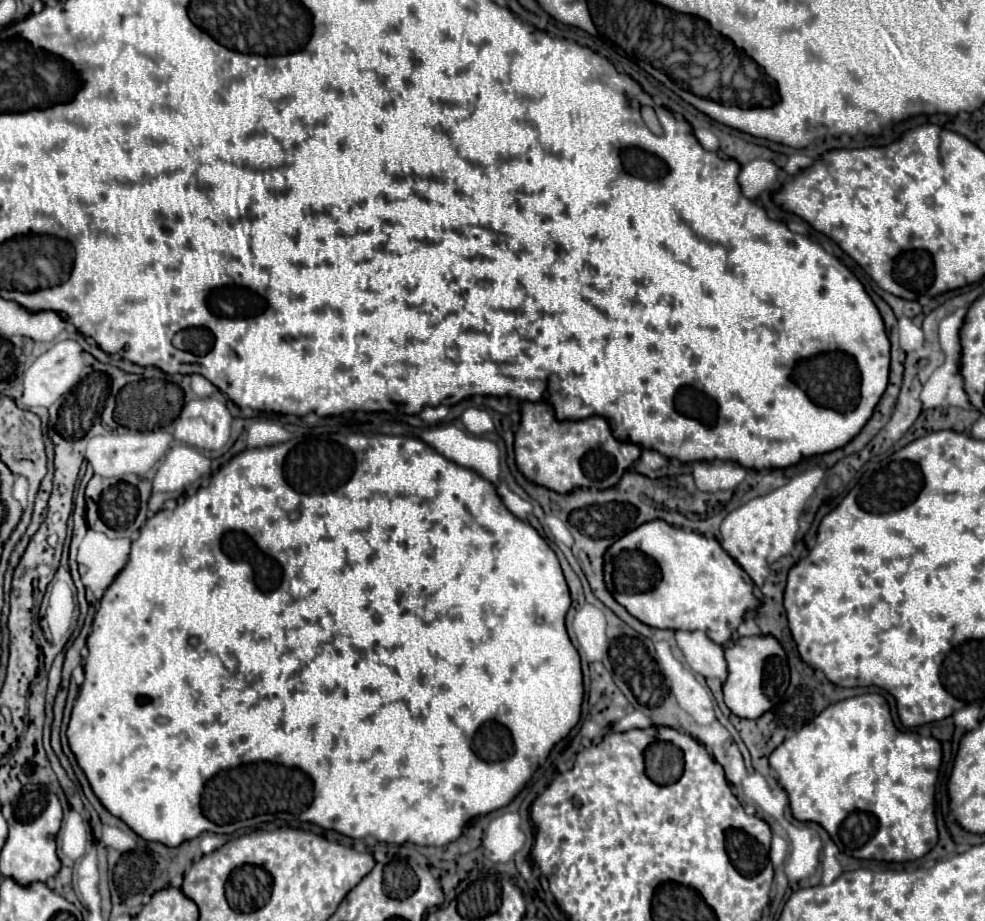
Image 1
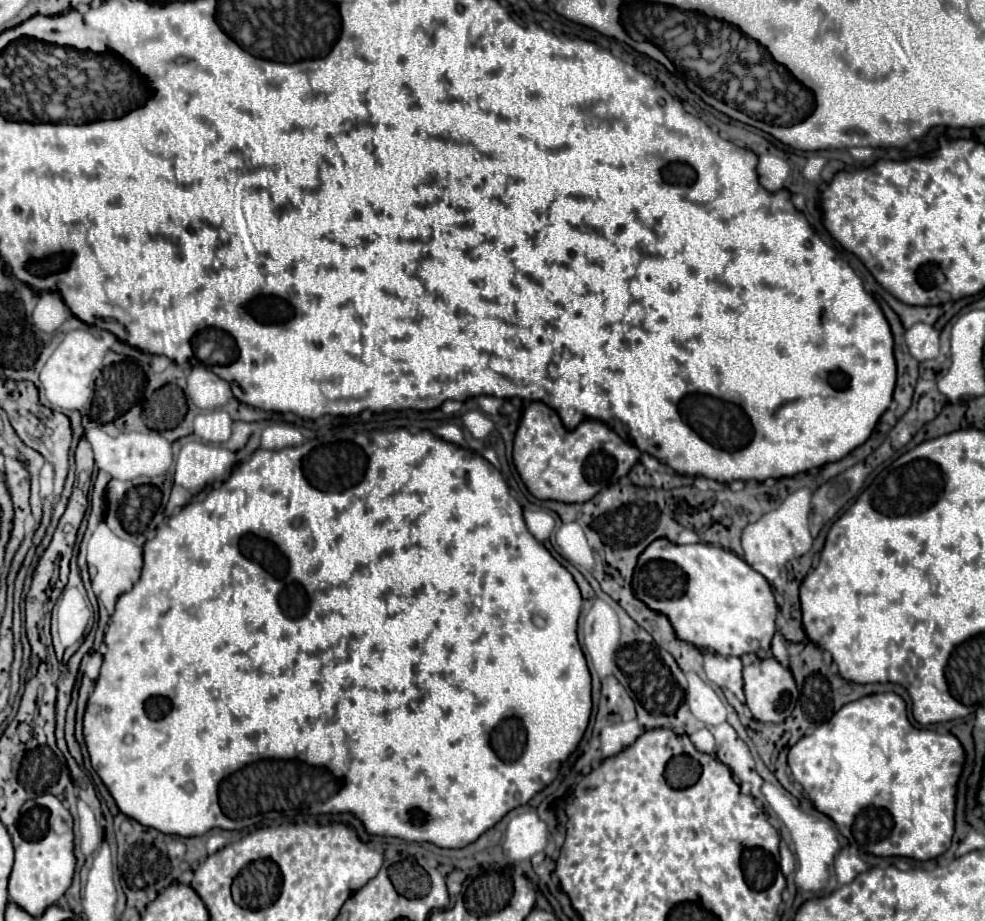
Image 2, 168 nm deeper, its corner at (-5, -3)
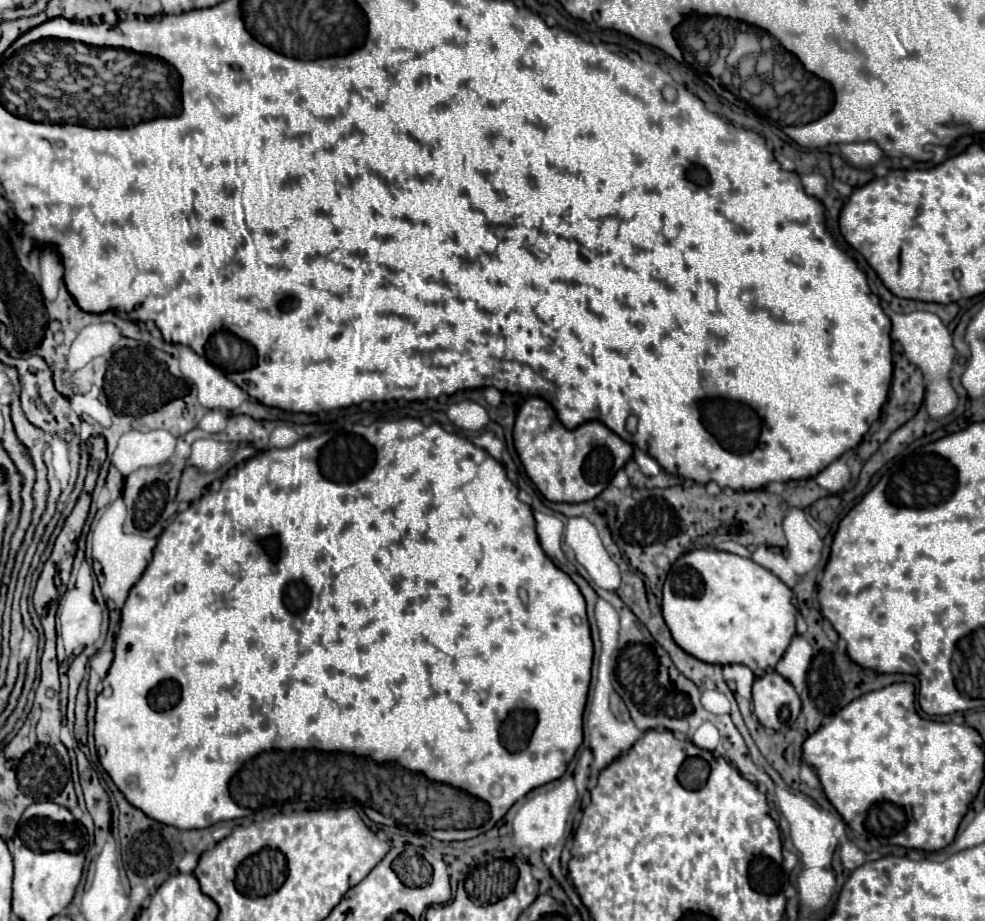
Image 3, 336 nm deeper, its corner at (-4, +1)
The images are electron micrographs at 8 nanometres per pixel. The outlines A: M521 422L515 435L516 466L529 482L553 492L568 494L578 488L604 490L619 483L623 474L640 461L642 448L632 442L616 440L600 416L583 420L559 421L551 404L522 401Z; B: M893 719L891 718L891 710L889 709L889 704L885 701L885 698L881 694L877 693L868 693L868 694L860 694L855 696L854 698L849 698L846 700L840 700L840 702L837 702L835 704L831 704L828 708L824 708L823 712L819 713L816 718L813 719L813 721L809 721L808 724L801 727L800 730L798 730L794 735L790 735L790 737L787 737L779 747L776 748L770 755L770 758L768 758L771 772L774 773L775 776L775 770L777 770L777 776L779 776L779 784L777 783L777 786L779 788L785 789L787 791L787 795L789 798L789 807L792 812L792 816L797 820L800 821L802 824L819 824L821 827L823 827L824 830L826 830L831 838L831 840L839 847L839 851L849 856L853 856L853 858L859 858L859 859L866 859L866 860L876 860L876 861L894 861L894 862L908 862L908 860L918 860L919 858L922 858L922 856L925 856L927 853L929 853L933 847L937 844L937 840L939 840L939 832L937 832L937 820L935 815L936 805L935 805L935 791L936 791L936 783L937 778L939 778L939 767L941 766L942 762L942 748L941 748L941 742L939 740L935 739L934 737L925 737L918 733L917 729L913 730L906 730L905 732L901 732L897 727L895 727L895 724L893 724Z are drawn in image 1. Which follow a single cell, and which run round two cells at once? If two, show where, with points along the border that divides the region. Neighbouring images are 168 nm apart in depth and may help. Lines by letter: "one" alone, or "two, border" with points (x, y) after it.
A: one
B: one

